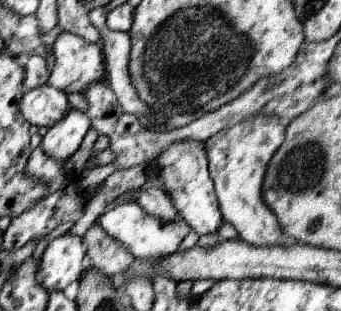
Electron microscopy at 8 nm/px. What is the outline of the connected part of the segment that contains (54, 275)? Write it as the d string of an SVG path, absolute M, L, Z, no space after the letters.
M69 232L47 244L39 274L49 294L63 291L71 282L80 280L87 267L85 250L82 239Z

